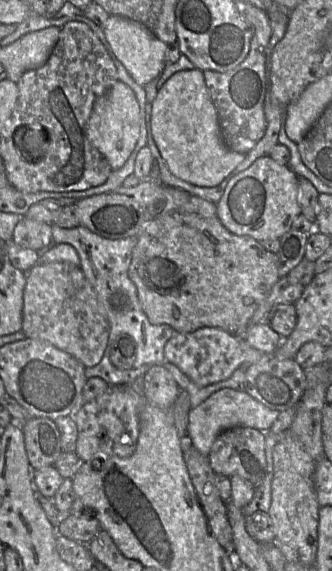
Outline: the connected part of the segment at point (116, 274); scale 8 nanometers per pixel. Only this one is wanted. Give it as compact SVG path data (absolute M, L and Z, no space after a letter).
M52 225L52 240L56 244L69 244L76 249L80 258L80 267L93 286L107 317L109 346L112 346L115 338L121 333L126 333L133 338L136 348L133 368L142 365L163 365L171 373L179 388L188 392L191 408L200 405L211 394L220 390L220 387L225 387L225 383L229 381L230 377L205 387L198 387L176 365L165 361L164 346L177 332L168 325L151 324L141 307L136 286L128 276L132 252L137 244L136 236L112 240L100 236L84 226L65 229Z

